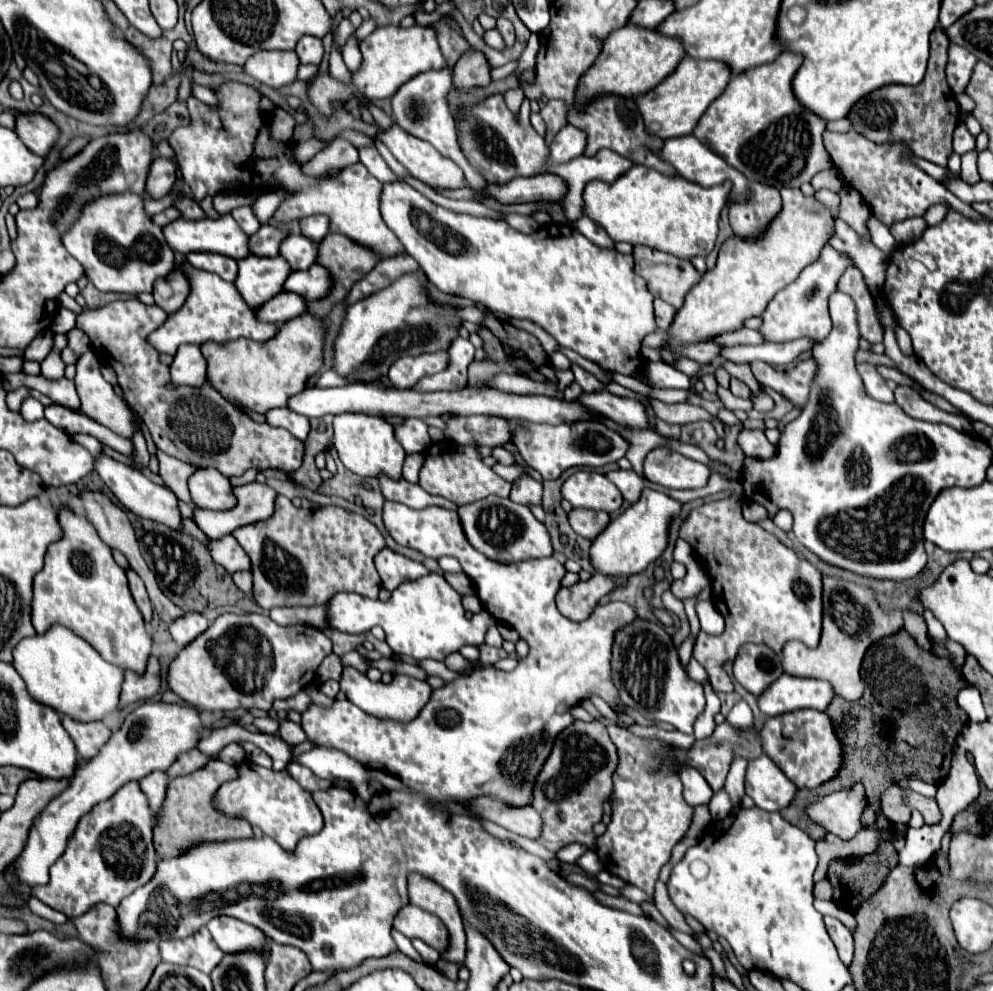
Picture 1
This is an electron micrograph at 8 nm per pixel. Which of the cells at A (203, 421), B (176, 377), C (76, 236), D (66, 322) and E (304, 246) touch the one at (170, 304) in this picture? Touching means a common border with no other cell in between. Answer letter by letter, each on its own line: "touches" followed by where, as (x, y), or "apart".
A: touches (161, 308)
B: apart
C: touches (162, 276)
D: apart
E: apart

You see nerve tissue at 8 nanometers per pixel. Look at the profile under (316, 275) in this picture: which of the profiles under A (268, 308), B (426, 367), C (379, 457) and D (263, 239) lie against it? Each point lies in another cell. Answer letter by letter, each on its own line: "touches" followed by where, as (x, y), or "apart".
A: touches (296, 294)
B: apart
C: apart
D: apart

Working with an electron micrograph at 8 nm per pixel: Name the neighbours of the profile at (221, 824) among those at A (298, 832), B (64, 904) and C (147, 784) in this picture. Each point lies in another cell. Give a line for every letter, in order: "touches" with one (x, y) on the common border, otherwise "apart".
A: touches (223, 815)
B: touches (152, 838)
C: touches (163, 799)

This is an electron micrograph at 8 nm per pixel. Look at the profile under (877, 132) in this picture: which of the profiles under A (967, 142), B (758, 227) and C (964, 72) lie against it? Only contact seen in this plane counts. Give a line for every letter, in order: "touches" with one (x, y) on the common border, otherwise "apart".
A: touches (952, 136)
B: apart
C: touches (946, 68)

